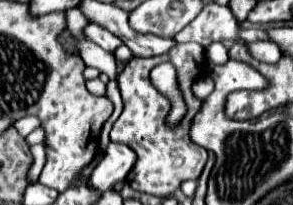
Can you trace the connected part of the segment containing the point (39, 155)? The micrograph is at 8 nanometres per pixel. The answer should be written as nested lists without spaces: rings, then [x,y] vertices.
[[[35,144],[35,146],[31,146],[31,150],[33,150],[33,170],[29,170],[29,178],[37,180],[43,166],[45,166],[45,160],[47,160],[45,158],[45,144]]]

